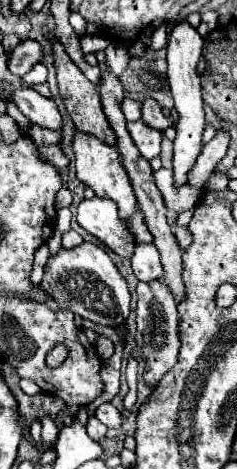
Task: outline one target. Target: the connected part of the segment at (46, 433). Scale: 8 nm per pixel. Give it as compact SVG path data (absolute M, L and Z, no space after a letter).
M45 416L45 418L42 419L41 423L41 436L43 441L45 442L45 445L42 447L41 450L39 450L39 452L43 453L45 452L45 450L49 450L54 447L54 443L57 438L57 434L55 431L55 429L57 429L57 426L55 422L50 418L50 416Z

